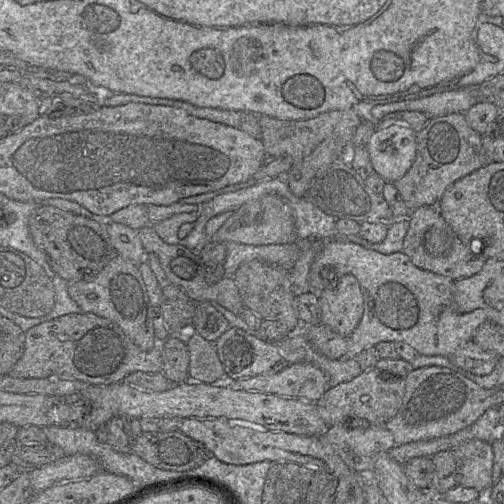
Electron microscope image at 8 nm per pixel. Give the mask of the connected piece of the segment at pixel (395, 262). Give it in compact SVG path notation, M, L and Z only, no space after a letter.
M330 239L326 240L324 244L320 244L320 251L311 264L308 275L311 291L320 293L326 287L329 288L329 284L335 279L339 280L340 277L348 273L354 275L361 286L363 316L349 336L347 353L341 359L356 358L363 350L375 347L380 342L405 342L420 355L448 357L472 341L475 330L482 323L488 321L487 315L482 309L465 314L455 311L454 280L451 278L416 267L402 251L384 255L345 239Z

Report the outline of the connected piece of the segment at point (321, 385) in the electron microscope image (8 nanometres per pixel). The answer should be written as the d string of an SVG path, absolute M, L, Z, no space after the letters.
M309 363L289 364L272 375L226 381L234 390L270 393L316 403L328 389L322 370Z

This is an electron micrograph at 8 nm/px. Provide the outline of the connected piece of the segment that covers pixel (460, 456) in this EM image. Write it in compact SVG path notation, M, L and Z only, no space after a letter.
M475 439L453 451L458 462L458 485L479 492L488 491L494 485L492 481L494 453L491 443Z

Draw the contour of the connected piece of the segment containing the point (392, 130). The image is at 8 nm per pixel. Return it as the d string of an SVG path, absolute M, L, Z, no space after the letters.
M393 124L376 130L367 151L374 174L393 183L402 178L416 157L416 133L406 125Z

